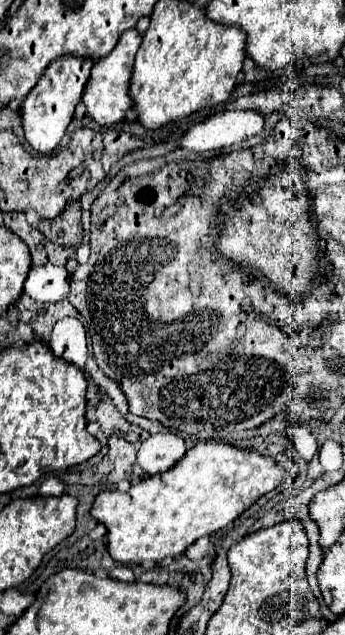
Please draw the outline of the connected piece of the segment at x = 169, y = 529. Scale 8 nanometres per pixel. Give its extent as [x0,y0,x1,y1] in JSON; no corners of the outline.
[91,442,289,566]

